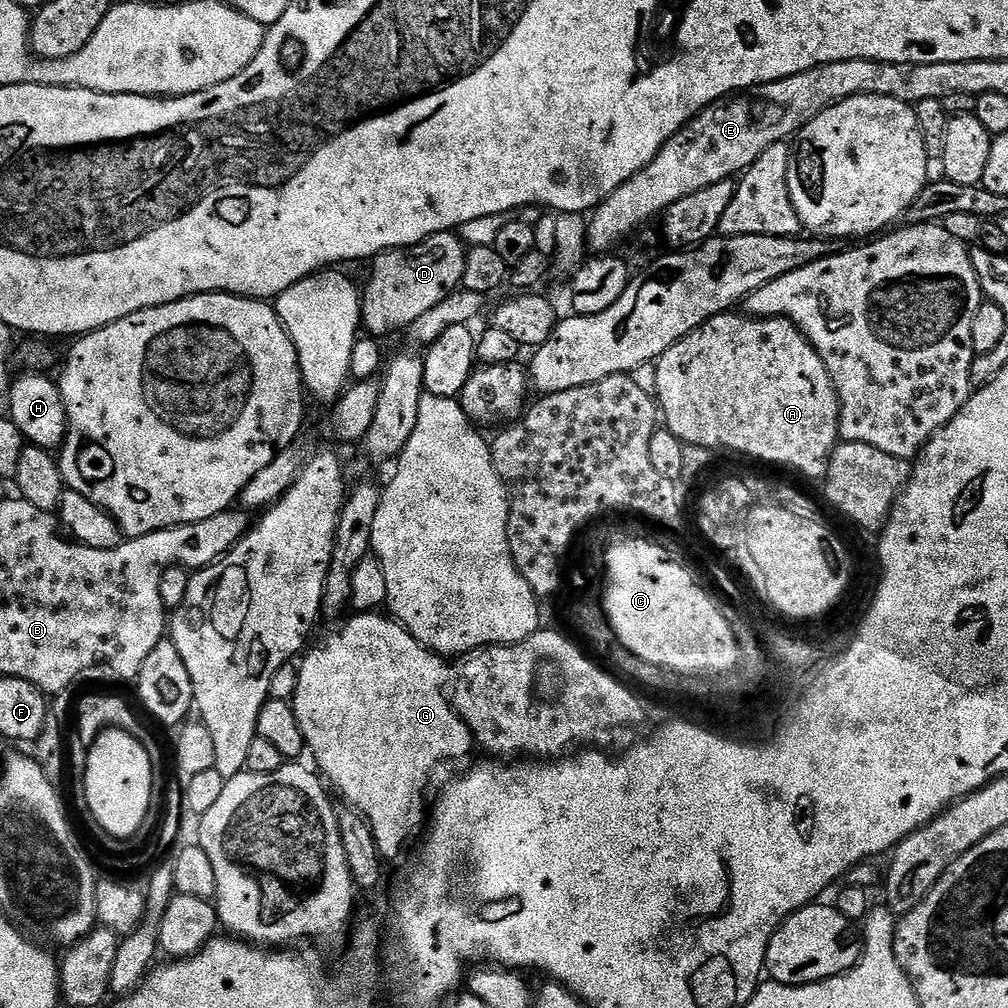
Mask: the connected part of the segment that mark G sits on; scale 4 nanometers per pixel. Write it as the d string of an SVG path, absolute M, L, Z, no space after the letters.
M374 611L362 612L353 615L351 618L353 620L345 619L343 623L339 625L341 628L338 629L337 632L330 633L325 640L318 641L316 645L313 643L311 647L303 653L302 659L298 664L300 673L298 674L297 689L294 690L290 703L294 714L298 718L298 726L302 730L302 738L304 739L307 751L310 753L310 756L312 752L313 758L316 759L317 765L315 764L315 767L318 769L319 775L327 781L331 791L335 793L337 797L340 795L341 798L352 807L349 809L355 810L359 815L368 819L368 825L372 827L374 832L374 842L378 842L378 850L380 851L381 857L383 857L385 861L396 860L400 856L400 851L402 851L416 835L419 837L422 829L425 827L426 804L424 808L424 791L428 788L428 779L431 778L432 771L434 771L443 760L460 760L463 756L470 755L472 748L474 749L474 741L472 739L472 731L464 725L464 721L461 720L459 714L456 712L449 693L448 696L444 693L444 687L446 687L447 684L449 687L450 684L450 668L449 665L448 668L444 665L447 664L445 657L437 656L435 652L432 652L426 646L422 646L391 615Z

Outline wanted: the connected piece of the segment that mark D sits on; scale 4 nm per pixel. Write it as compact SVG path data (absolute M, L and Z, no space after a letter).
M455 231L439 232L410 248L393 248L391 252L380 253L371 261L372 273L368 276L368 285L363 285L362 288L360 323L363 331L369 337L384 338L391 328L411 329L412 324L422 318L422 314L434 310L438 302L442 302L461 287L462 270L466 270L467 257L466 245Z

